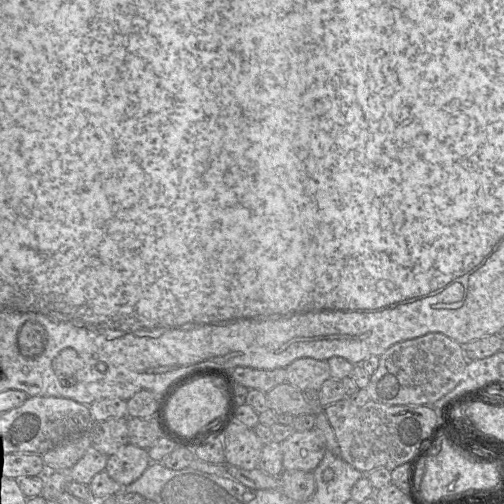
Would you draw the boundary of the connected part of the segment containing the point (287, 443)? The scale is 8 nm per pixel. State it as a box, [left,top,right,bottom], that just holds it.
[282,430,326,472]

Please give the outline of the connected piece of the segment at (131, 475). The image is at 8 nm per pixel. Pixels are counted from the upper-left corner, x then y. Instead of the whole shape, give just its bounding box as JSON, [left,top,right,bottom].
[105,442,151,486]

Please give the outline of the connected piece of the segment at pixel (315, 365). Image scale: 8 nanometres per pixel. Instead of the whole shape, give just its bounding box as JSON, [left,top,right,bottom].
[286,358,331,391]

